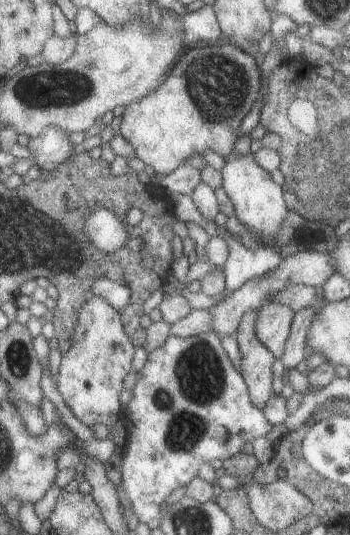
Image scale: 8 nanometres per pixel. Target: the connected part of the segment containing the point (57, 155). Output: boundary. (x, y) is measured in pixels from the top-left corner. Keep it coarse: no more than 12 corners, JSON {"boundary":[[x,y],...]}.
{"boundary":[[42,128],[29,137],[29,158],[56,169],[74,150],[69,133]]}

